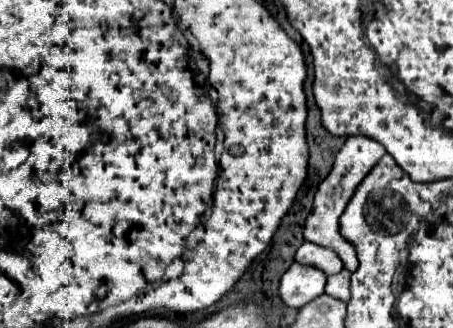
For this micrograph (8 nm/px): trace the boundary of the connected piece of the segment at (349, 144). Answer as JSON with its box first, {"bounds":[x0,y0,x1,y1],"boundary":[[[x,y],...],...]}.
{"bounds":[303,135,387,271],"boundary":[[[357,135],[357,137],[349,137],[345,141],[345,145],[341,147],[341,151],[335,157],[333,169],[331,173],[323,179],[323,183],[319,185],[317,193],[315,193],[315,205],[313,205],[313,213],[307,217],[305,221],[305,231],[303,237],[305,241],[311,241],[315,245],[327,247],[331,251],[335,251],[339,255],[339,259],[343,261],[343,269],[347,271],[355,271],[357,269],[357,257],[355,257],[355,249],[351,243],[343,241],[341,233],[339,233],[339,217],[345,211],[349,199],[353,197],[355,187],[365,179],[365,175],[379,163],[379,159],[385,155],[387,151],[383,149],[383,145],[379,145],[375,139]]]}

